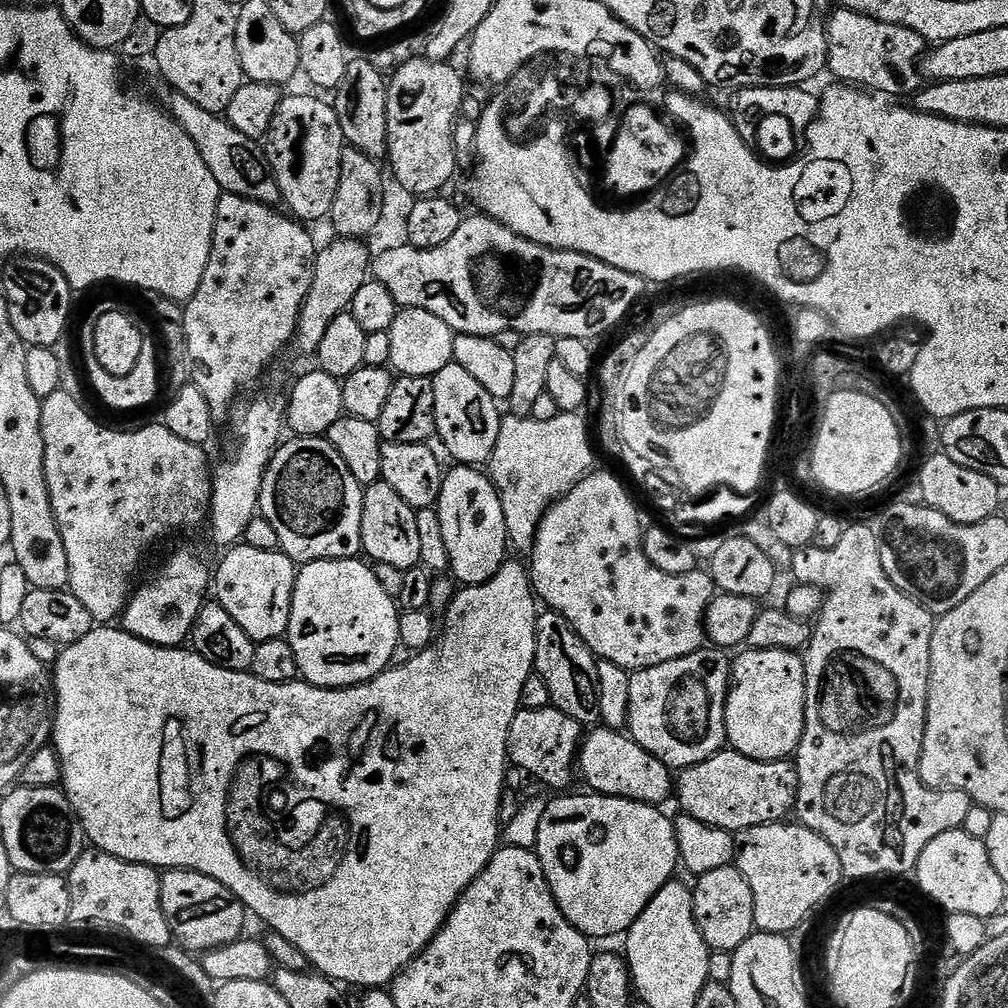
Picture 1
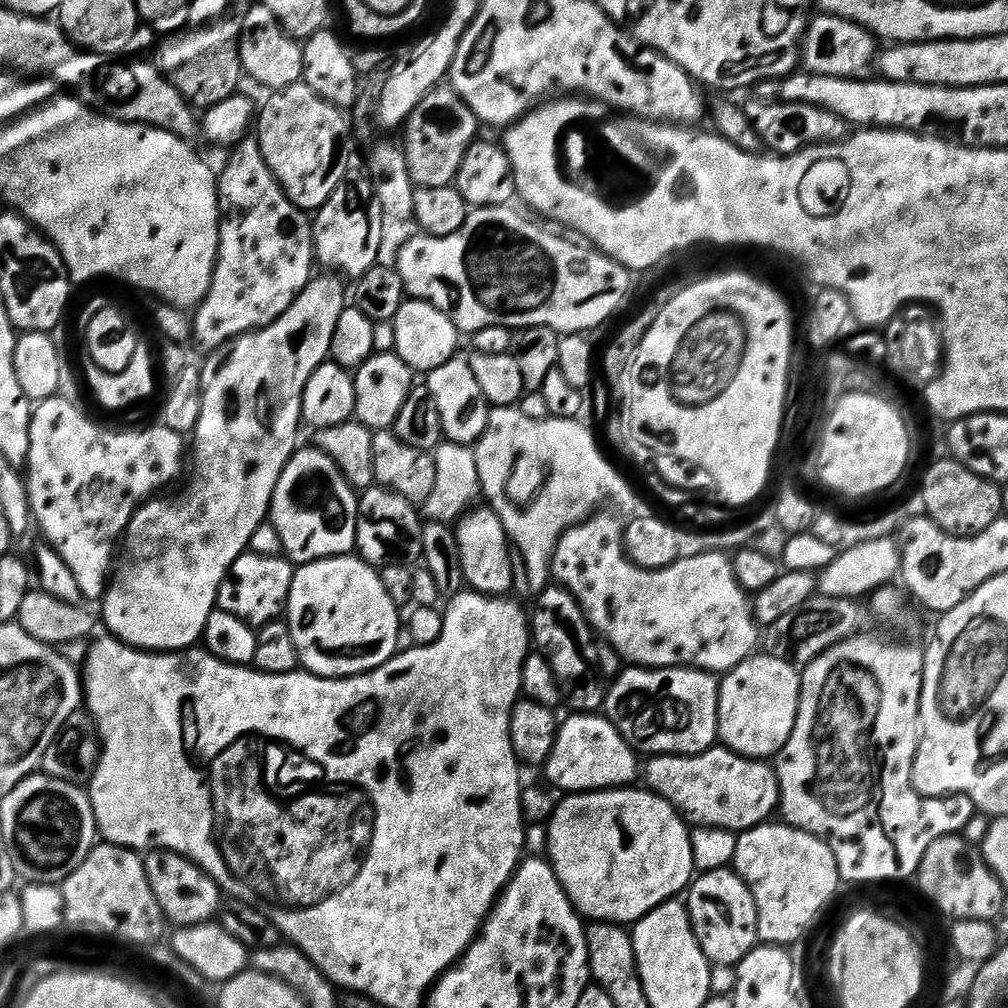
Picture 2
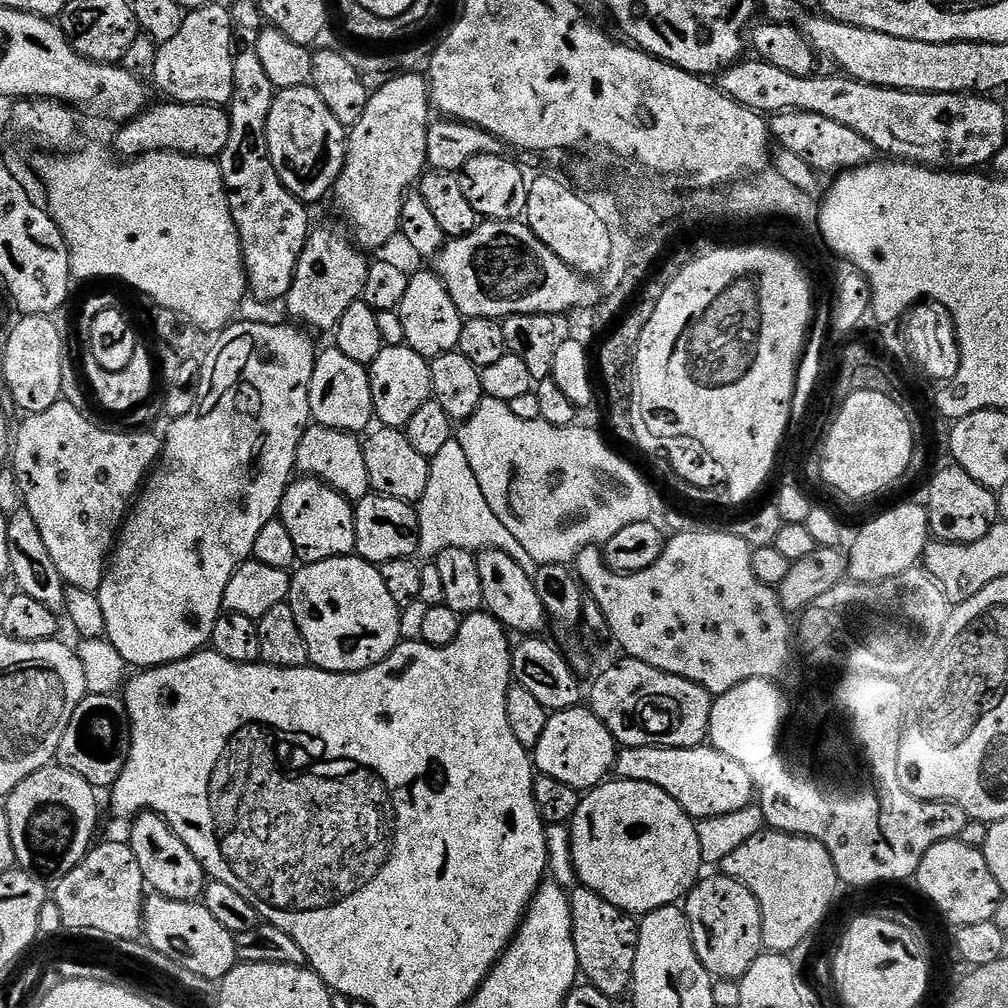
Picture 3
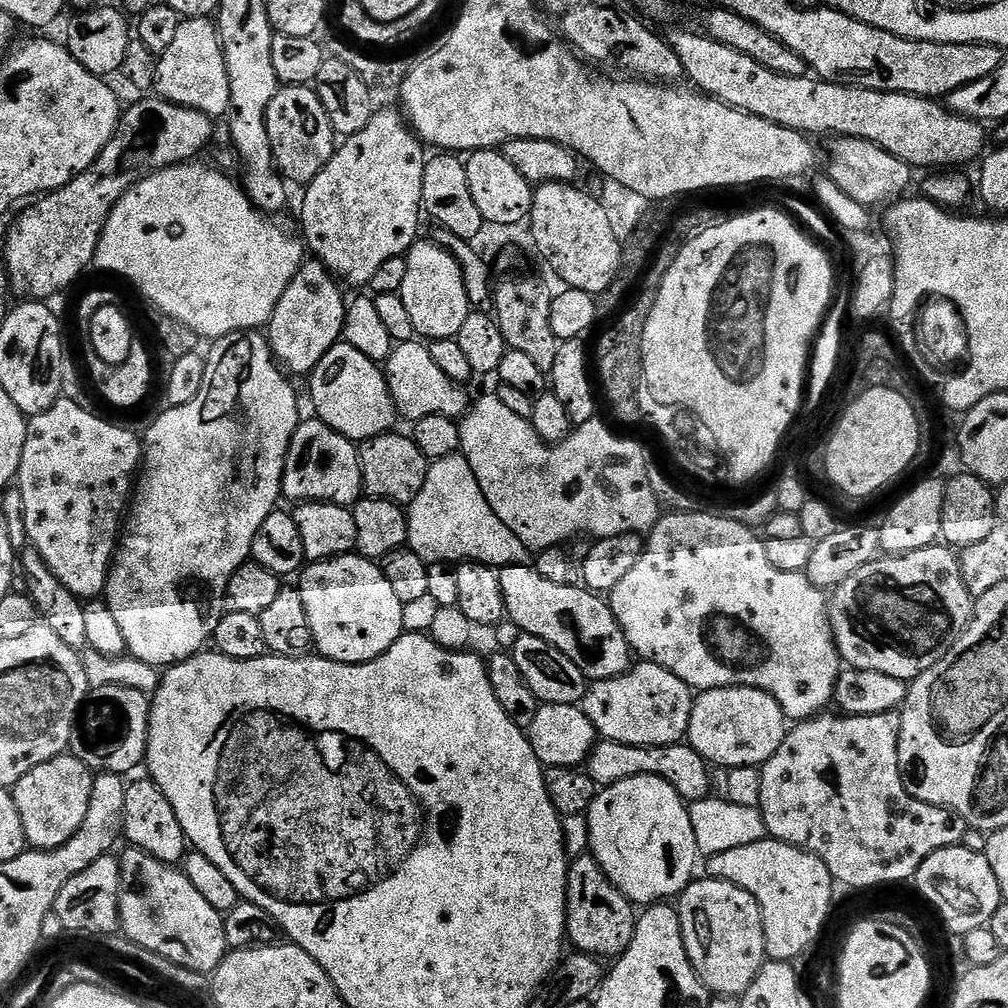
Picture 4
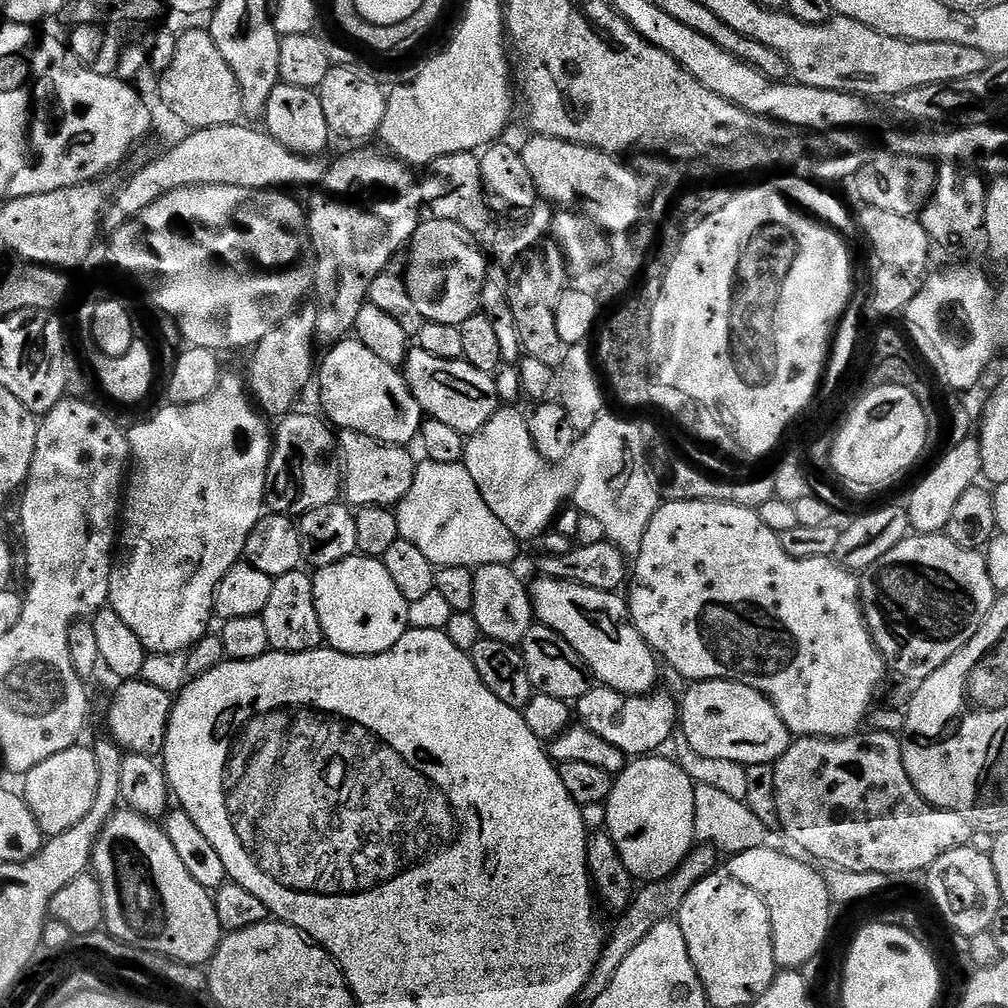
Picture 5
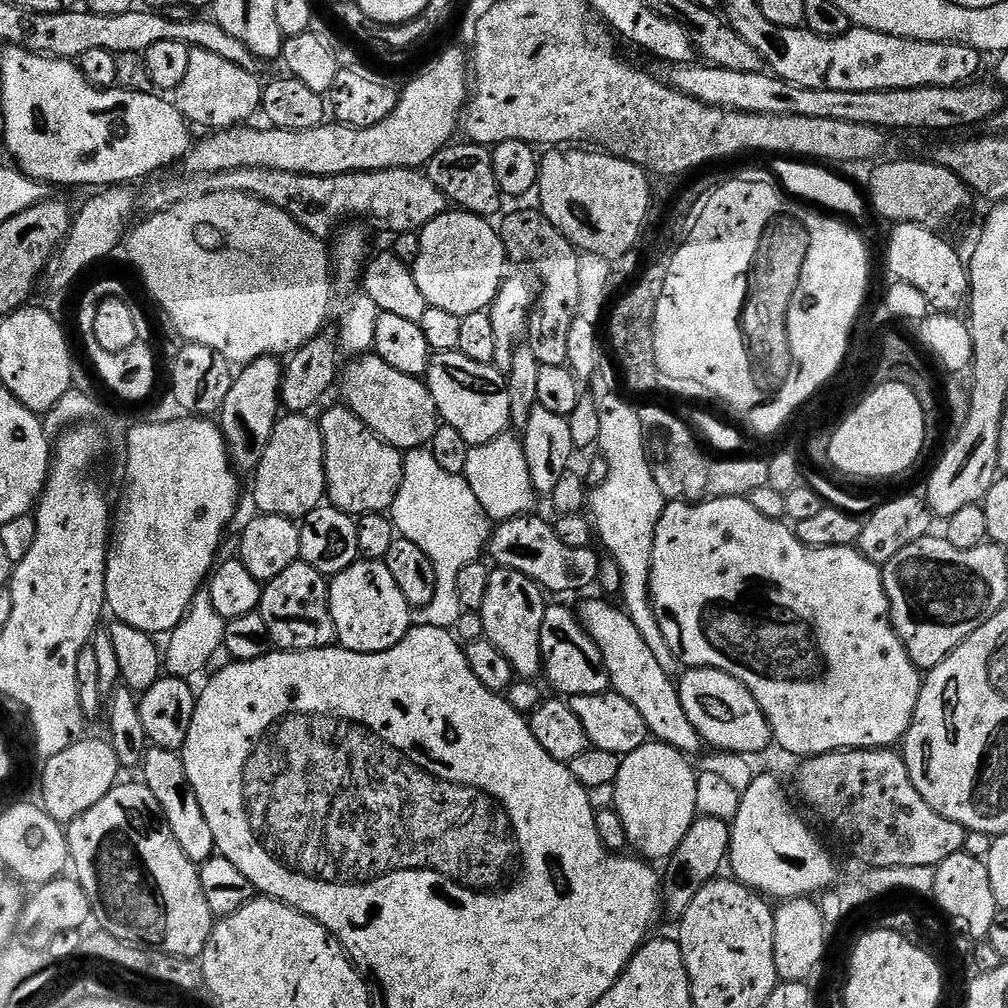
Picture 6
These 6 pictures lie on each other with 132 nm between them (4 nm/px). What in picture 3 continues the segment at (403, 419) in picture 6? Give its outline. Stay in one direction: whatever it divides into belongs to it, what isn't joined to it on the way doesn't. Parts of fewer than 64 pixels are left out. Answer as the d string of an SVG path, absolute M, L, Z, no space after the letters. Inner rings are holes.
M332 346L329 352L321 351L316 358L316 369L310 382L310 410L315 423L325 428L357 430L373 423L372 391L368 381L368 368L359 360L351 360Z

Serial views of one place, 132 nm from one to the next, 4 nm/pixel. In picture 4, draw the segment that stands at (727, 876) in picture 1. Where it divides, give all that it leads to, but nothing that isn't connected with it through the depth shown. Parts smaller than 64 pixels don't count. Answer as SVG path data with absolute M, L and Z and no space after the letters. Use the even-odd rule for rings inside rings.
M693 879L678 897L686 954L709 993L741 997L766 962L762 910L746 890L725 880L700 879Z

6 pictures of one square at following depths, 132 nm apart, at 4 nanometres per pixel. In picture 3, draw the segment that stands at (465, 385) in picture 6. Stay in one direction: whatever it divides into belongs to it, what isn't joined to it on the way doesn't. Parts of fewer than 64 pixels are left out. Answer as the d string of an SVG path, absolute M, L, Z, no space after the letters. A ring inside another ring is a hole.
M384 346L368 368L368 381L372 391L372 410L377 421L381 420L388 428L407 429L410 418L414 418L418 406L433 399L432 365L422 354L407 346Z

